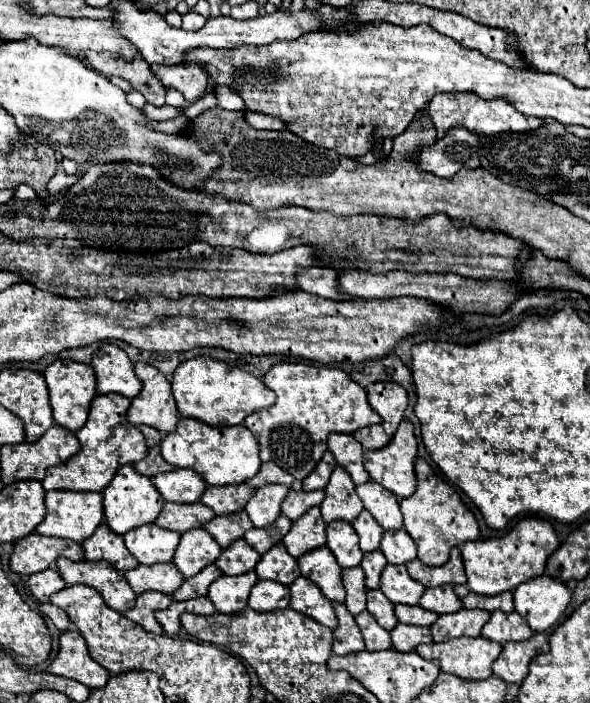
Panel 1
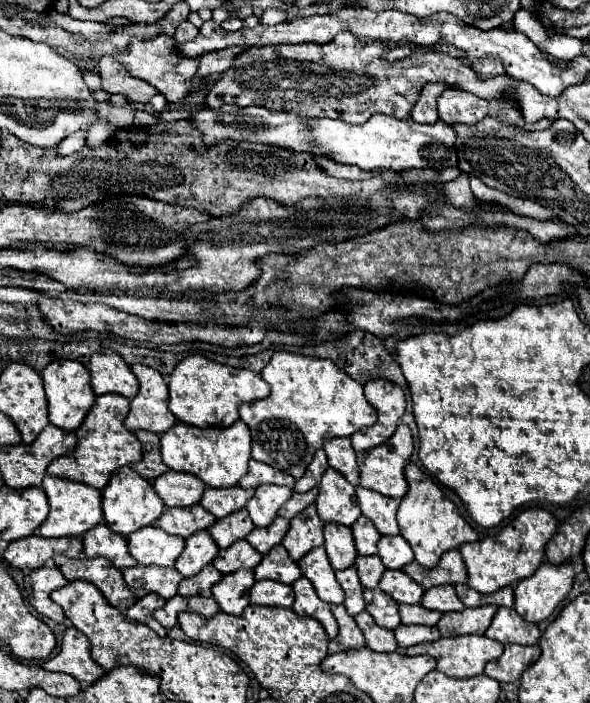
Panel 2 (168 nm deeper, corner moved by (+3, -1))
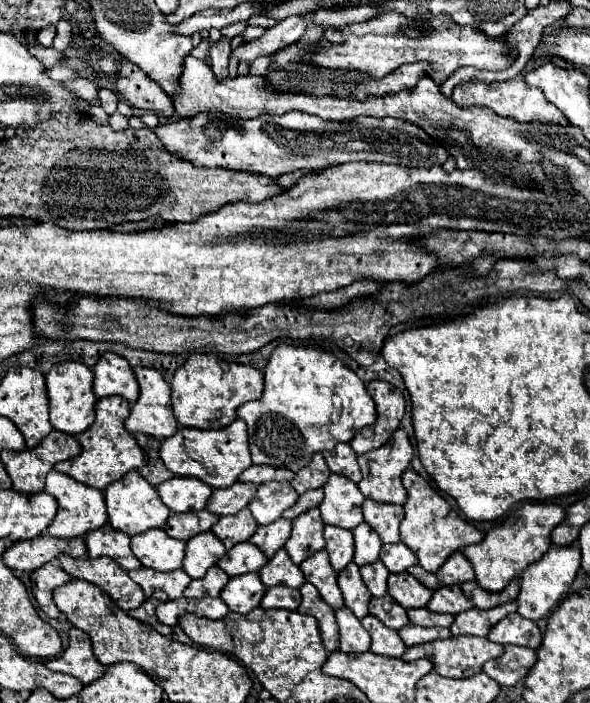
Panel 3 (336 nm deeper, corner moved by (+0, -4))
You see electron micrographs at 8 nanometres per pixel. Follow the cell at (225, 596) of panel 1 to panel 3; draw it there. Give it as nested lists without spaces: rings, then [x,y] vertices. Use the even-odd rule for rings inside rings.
[[[257,572],[233,576],[227,586],[221,592],[221,600],[229,606],[231,612],[237,614],[249,614],[253,608],[261,604],[261,598],[265,594],[265,586]]]

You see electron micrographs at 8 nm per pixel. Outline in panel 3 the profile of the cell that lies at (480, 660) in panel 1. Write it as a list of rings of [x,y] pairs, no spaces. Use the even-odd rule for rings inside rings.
[[[451,636],[447,640],[435,640],[427,644],[417,644],[405,650],[401,656],[403,660],[419,660],[419,658],[429,658],[435,666],[435,672],[447,678],[467,678],[477,672],[481,672],[483,664],[487,660],[499,658],[503,654],[503,646],[491,642],[489,638],[477,638],[477,636]]]

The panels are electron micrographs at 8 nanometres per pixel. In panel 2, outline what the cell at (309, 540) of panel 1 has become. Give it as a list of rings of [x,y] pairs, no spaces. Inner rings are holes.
[[[310,505],[290,521],[290,529],[282,545],[294,561],[300,561],[310,549],[324,545],[322,529],[324,523],[316,515],[316,505]]]

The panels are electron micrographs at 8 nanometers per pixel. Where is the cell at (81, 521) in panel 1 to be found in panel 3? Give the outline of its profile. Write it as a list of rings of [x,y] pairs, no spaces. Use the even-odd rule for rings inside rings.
[[[51,470],[47,474],[47,482],[45,482],[45,492],[49,492],[51,496],[55,496],[55,500],[59,502],[59,510],[55,520],[51,522],[51,526],[47,528],[49,536],[57,536],[57,538],[77,538],[83,536],[91,530],[101,528],[107,522],[107,508],[105,508],[105,500],[103,500],[103,492],[91,486],[85,486],[57,470]]]

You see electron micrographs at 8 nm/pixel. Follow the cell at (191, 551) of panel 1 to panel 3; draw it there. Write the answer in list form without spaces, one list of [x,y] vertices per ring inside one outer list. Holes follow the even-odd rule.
[[[197,534],[195,538],[187,540],[187,552],[183,560],[183,570],[191,578],[203,578],[203,574],[225,554],[223,542],[213,534]]]

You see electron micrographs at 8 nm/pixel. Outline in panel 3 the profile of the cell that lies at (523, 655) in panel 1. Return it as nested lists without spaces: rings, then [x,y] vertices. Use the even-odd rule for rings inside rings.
[[[507,644],[505,654],[501,658],[483,664],[483,672],[493,680],[497,680],[501,686],[515,686],[519,680],[527,676],[535,660],[537,656],[531,648]]]

